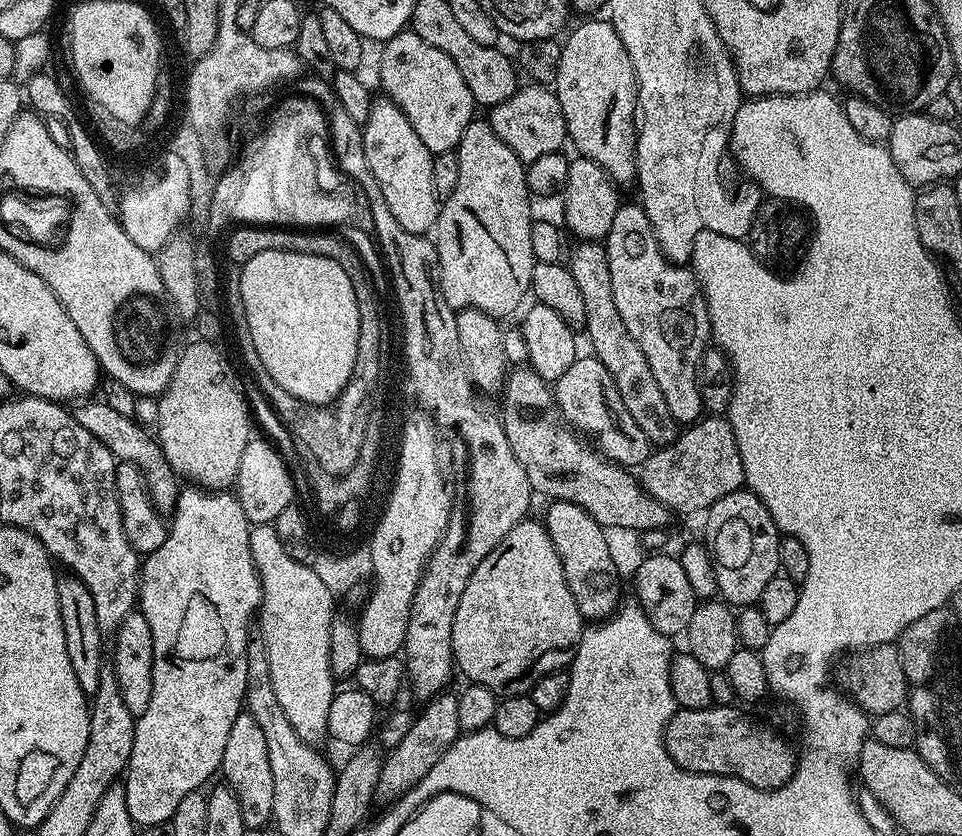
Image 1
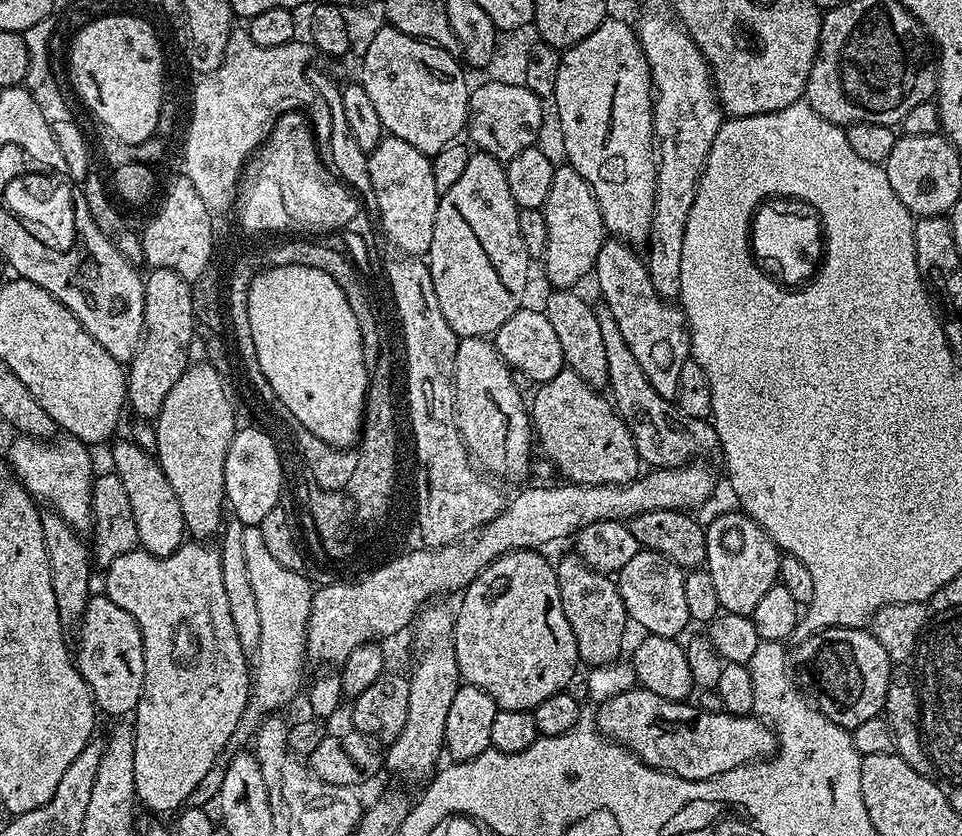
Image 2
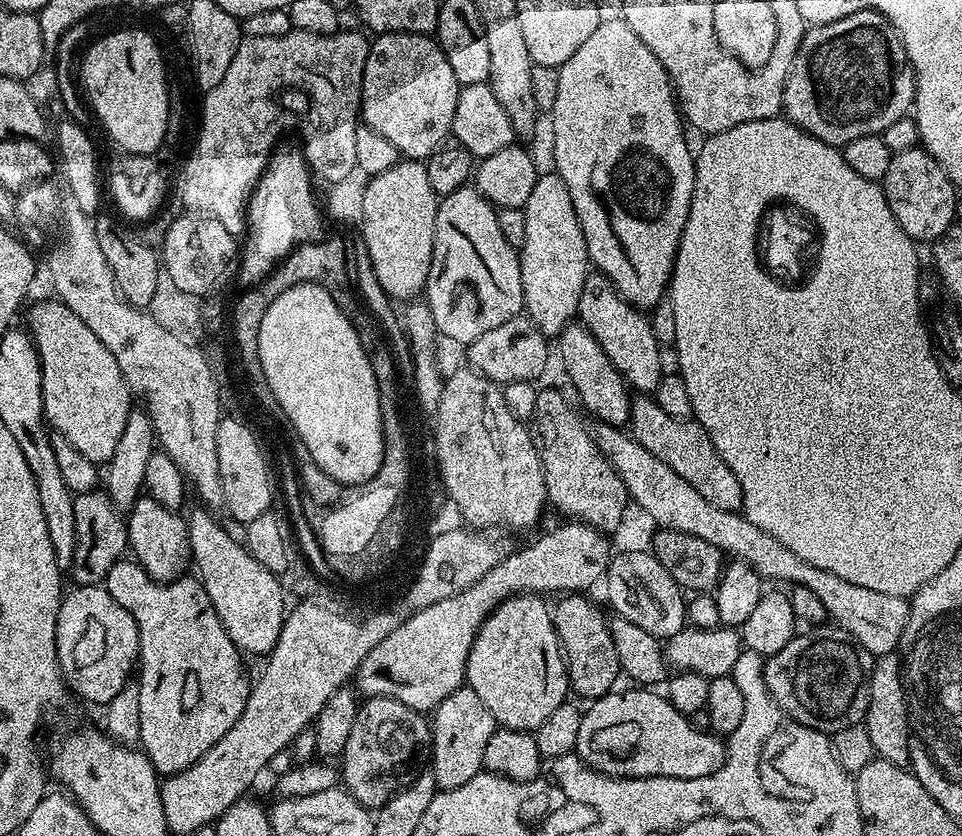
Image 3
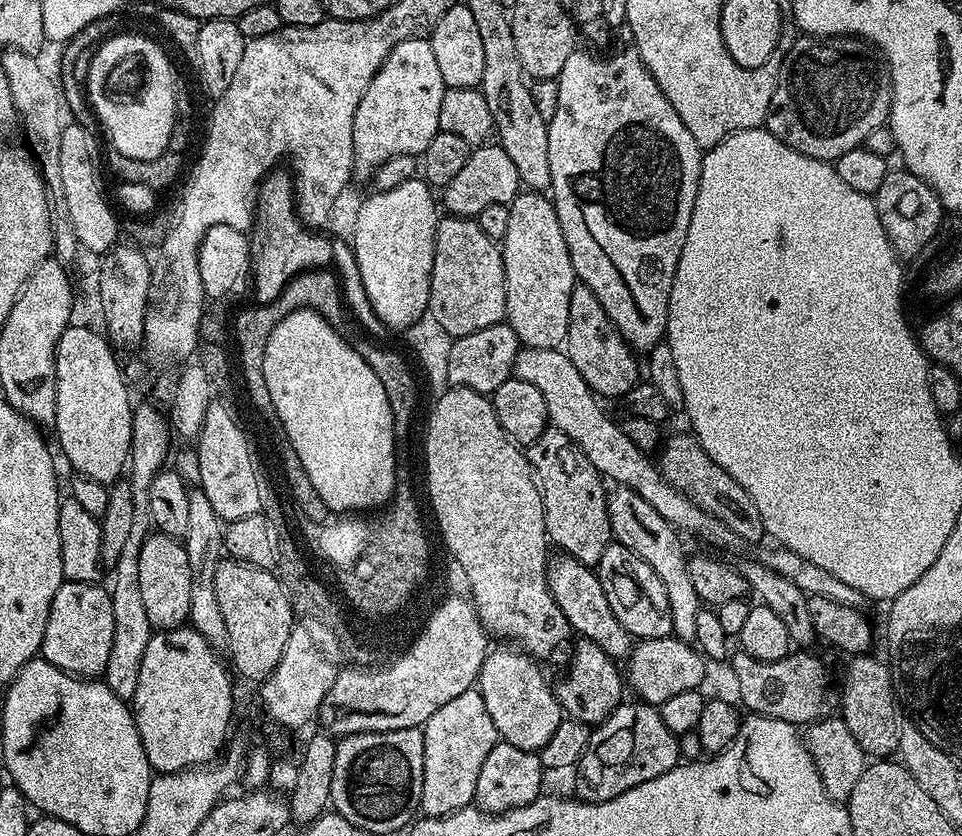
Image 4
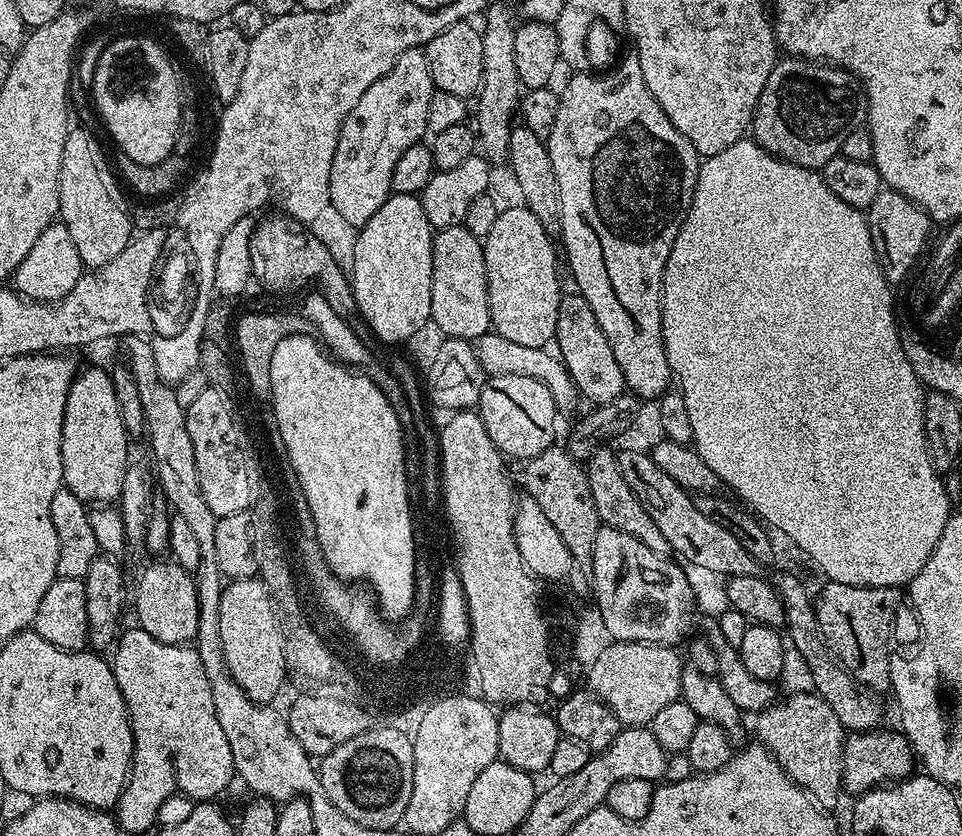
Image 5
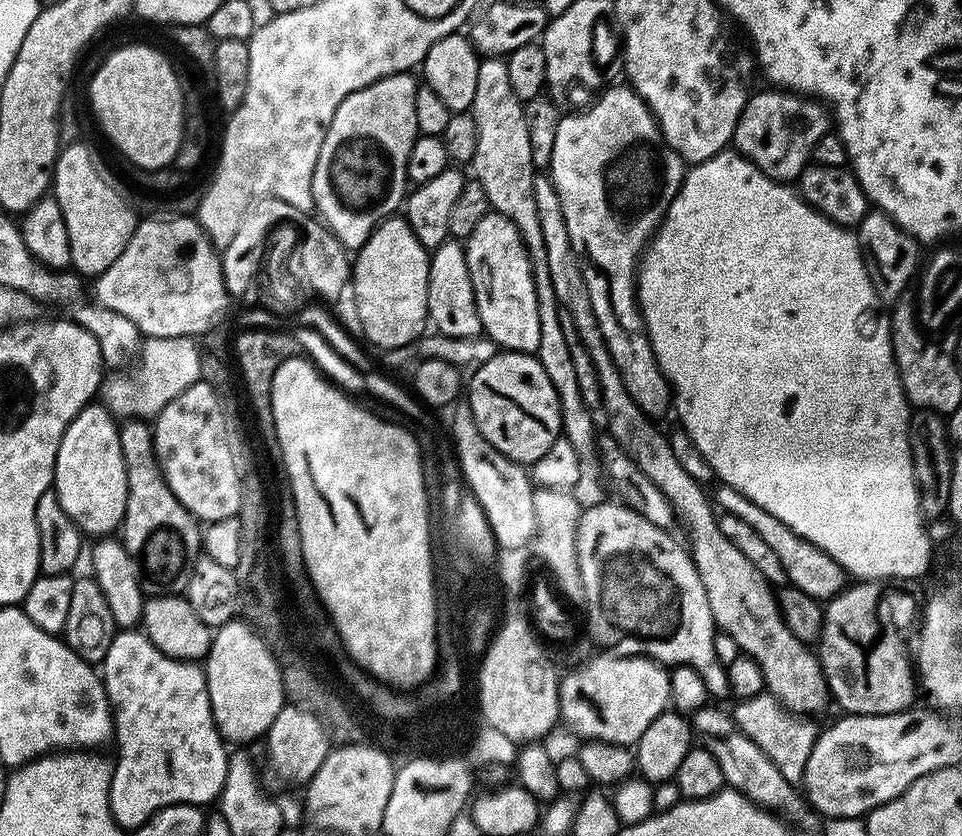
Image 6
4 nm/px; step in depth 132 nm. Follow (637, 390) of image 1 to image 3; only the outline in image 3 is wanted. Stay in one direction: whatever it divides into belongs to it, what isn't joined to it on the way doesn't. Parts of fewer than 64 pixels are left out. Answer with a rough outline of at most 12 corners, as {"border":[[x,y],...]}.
{"border":[[633,399],[630,434],[718,510],[740,512],[730,464],[695,418]]}

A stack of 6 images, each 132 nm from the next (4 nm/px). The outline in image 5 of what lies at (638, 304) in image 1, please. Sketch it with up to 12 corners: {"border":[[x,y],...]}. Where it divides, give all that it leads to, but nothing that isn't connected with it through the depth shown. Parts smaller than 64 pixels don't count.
{"border":[[558,302],[554,348],[589,405],[625,395],[590,302]]}

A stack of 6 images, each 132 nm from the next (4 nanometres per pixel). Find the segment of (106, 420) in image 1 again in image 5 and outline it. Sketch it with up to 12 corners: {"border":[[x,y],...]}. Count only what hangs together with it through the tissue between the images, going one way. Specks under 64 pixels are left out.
{"border":[[152,564],[136,584],[139,631],[195,641],[193,573]]}

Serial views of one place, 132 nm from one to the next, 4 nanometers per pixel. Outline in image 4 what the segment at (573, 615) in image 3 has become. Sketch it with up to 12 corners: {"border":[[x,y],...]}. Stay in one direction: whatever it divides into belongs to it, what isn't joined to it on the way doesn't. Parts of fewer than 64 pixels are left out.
{"border":[[583,638],[556,701],[589,726],[625,699],[617,661]]}

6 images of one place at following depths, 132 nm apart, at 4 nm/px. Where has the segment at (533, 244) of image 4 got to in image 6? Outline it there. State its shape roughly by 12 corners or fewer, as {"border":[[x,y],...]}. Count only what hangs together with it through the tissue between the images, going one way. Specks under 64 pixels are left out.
{"border":[[489,210],[464,253],[483,335],[539,350],[538,294],[518,226]]}

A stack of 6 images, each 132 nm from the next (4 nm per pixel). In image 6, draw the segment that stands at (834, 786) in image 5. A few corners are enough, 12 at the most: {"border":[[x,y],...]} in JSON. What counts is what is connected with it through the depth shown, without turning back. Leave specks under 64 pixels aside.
{"border":[[767,690],[733,707],[738,730],[799,785],[818,735],[813,717]]}

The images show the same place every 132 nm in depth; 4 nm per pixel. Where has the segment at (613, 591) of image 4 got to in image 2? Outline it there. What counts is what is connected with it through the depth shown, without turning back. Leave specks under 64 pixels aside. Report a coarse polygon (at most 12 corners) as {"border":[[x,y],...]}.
{"border":[[641,550],[618,587],[628,619],[649,636],[690,624],[685,573]]}

